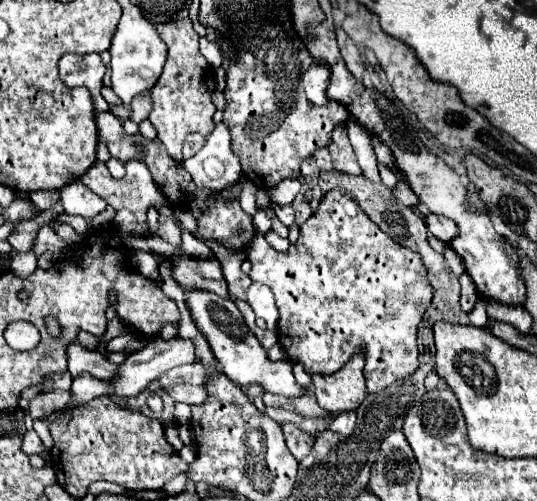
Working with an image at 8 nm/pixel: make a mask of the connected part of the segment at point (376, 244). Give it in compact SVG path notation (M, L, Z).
M332 188L330 192L324 194L320 206L318 206L318 212L314 216L310 216L302 226L300 226L300 238L296 240L296 244L290 246L288 252L276 252L266 240L262 234L256 234L254 240L252 240L252 248L248 248L248 260L252 262L252 270L250 270L250 278L254 282L262 282L266 286L270 286L270 290L274 292L274 298L276 298L276 306L280 310L280 320L278 320L278 342L282 344L286 356L292 360L292 362L300 362L306 366L306 372L308 374L334 374L338 368L342 368L342 364L346 364L358 350L360 346L364 348L364 354L366 354L366 370L364 370L364 376L366 376L366 386L368 386L368 392L380 392L384 390L386 386L390 386L392 382L396 380L402 380L410 374L416 372L418 368L418 346L416 346L416 332L418 332L418 324L432 300L432 286L426 278L426 268L424 268L424 262L422 258L400 246L398 242L394 242L388 234L384 234L368 216L366 212L356 204L354 196L344 190L344 188Z

